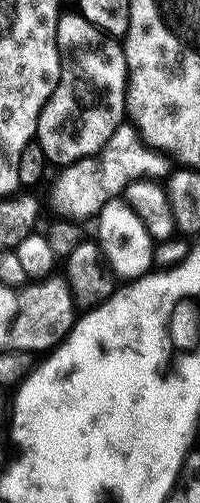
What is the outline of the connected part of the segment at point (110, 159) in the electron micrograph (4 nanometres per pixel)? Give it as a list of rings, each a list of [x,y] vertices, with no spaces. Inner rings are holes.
[[[123,121],[112,133],[110,140],[105,143],[95,155],[90,155],[87,159],[81,159],[75,163],[65,164],[62,171],[54,179],[54,188],[50,191],[50,203],[54,206],[54,215],[71,221],[83,221],[89,217],[97,216],[99,209],[110,199],[119,198],[125,192],[128,184],[137,179],[152,179],[162,181],[171,174],[172,163],[161,151],[154,150],[138,136],[138,131],[133,123]]]

